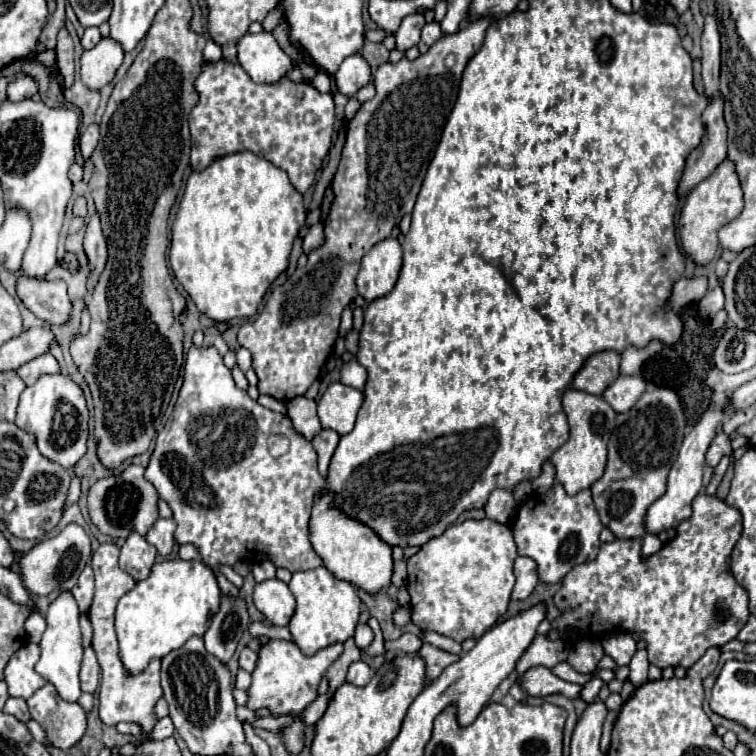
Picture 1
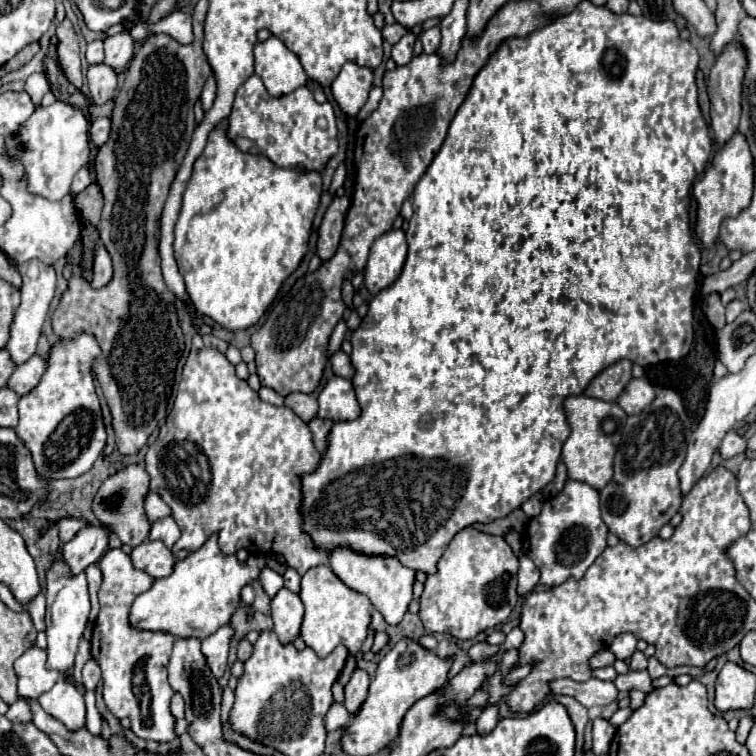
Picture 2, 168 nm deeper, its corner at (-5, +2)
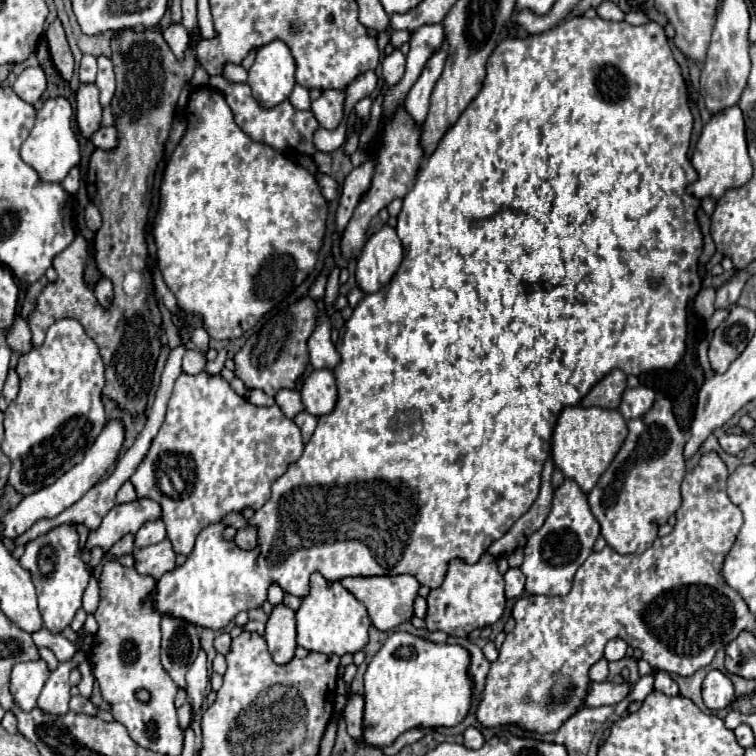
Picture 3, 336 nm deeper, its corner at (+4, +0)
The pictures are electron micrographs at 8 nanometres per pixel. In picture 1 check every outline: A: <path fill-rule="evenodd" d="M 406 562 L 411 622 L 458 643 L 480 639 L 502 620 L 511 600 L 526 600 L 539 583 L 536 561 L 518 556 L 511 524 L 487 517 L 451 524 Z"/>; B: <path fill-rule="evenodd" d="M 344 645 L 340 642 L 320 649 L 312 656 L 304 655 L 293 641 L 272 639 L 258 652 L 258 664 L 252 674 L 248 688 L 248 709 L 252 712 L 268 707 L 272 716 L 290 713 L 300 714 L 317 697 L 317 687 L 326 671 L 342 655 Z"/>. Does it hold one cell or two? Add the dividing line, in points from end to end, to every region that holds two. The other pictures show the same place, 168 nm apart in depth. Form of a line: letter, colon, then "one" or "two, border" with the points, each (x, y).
A: two, border (518, 556), (512, 563), (514, 584), (510, 592), (511, 599)
B: one

